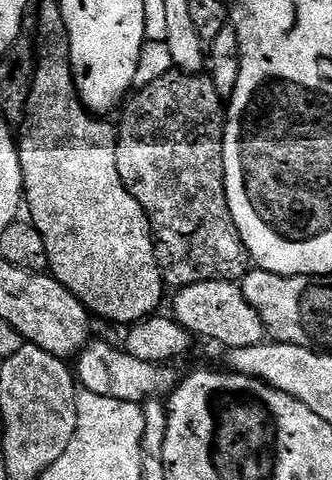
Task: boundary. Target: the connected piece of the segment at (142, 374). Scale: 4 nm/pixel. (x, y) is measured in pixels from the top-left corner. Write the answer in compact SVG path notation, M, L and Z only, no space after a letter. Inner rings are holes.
M98 339L92 340L79 354L77 364L78 384L86 392L109 399L143 403L160 395L170 394L177 384L177 376L175 377L174 371L171 370L174 368L160 367L153 363L145 363L141 359L133 359L133 355L129 355L122 348L114 349L113 346L106 345Z

